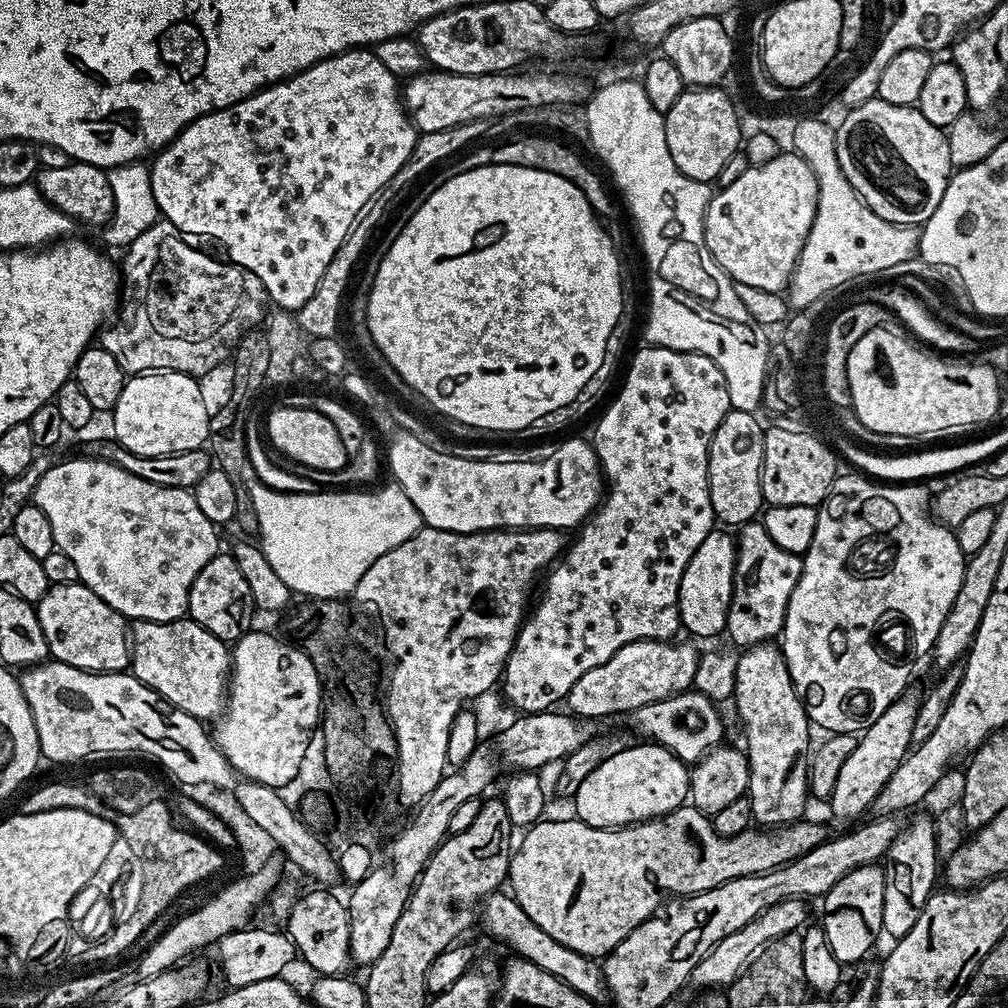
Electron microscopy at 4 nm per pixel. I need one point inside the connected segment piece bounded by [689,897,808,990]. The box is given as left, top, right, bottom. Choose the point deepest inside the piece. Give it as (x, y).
(723, 965)

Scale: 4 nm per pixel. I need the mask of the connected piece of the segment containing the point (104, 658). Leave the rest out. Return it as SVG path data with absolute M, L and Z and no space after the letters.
M79 582L54 584L35 605L51 659L87 672L122 672L129 667L129 621L118 610L106 606L94 590Z

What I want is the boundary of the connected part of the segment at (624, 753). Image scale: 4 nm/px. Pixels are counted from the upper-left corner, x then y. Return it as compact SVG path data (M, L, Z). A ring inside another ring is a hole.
M636 742L630 748L623 748L618 754L606 758L586 777L586 782L578 786L574 797L576 803L575 819L586 822L595 828L624 828L628 824L641 824L644 820L653 820L670 814L681 807L690 796L690 768L678 759L670 750L660 744Z

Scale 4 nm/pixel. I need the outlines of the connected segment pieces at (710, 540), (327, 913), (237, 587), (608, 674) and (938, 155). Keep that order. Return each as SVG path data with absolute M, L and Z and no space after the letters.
M713 530L702 538L694 558L686 562L678 590L678 610L683 631L692 636L716 636L728 627L728 607L736 569L736 536L728 530Z
M316 890L320 892L308 892L304 897L297 899L292 905L291 912L286 917L286 935L292 940L292 945L296 947L299 959L305 960L310 967L313 968L313 973L322 976L342 976L349 971L348 964L353 963L352 955L350 954L350 918L348 917L348 909L345 901L340 900L336 896L331 896L331 891Z
M218 554L202 566L198 578L190 586L190 602L188 603L188 616L198 622L210 634L219 640L235 642L246 635L253 627L252 612L254 605L250 594L250 585L246 578L242 578L242 570L238 570L238 562L231 554Z
M639 640L627 643L616 651L611 658L592 670L586 670L578 682L565 696L567 708L574 716L584 720L599 720L608 714L631 714L650 702L662 701L680 692L687 691L694 683L699 653L688 644L676 644L675 641Z
M879 98L848 108L845 113L844 121L836 128L836 145L838 166L842 166L842 174L846 174L852 189L866 202L866 206L870 206L870 210L874 210L874 214L878 214L878 218L895 224L923 226L930 214L938 210L938 202L942 202L948 178L954 171L945 129L934 126L934 122L926 122L914 106L891 104Z

